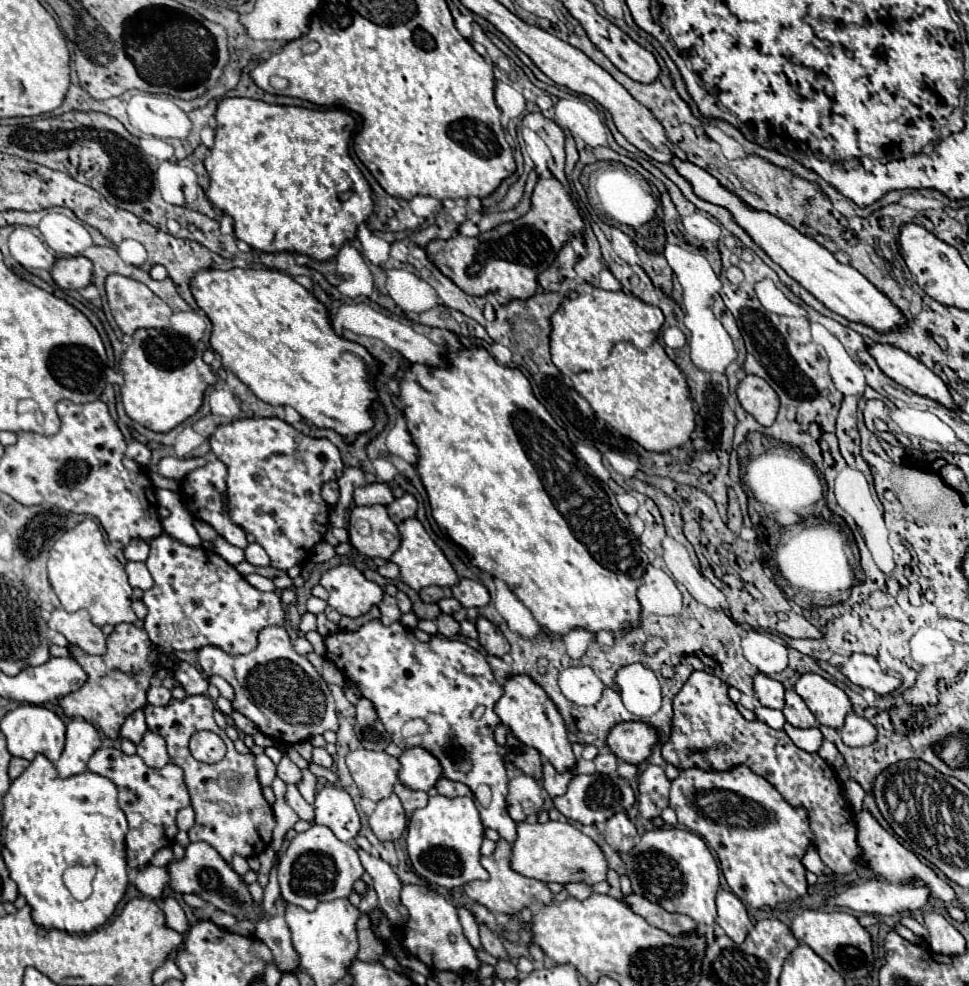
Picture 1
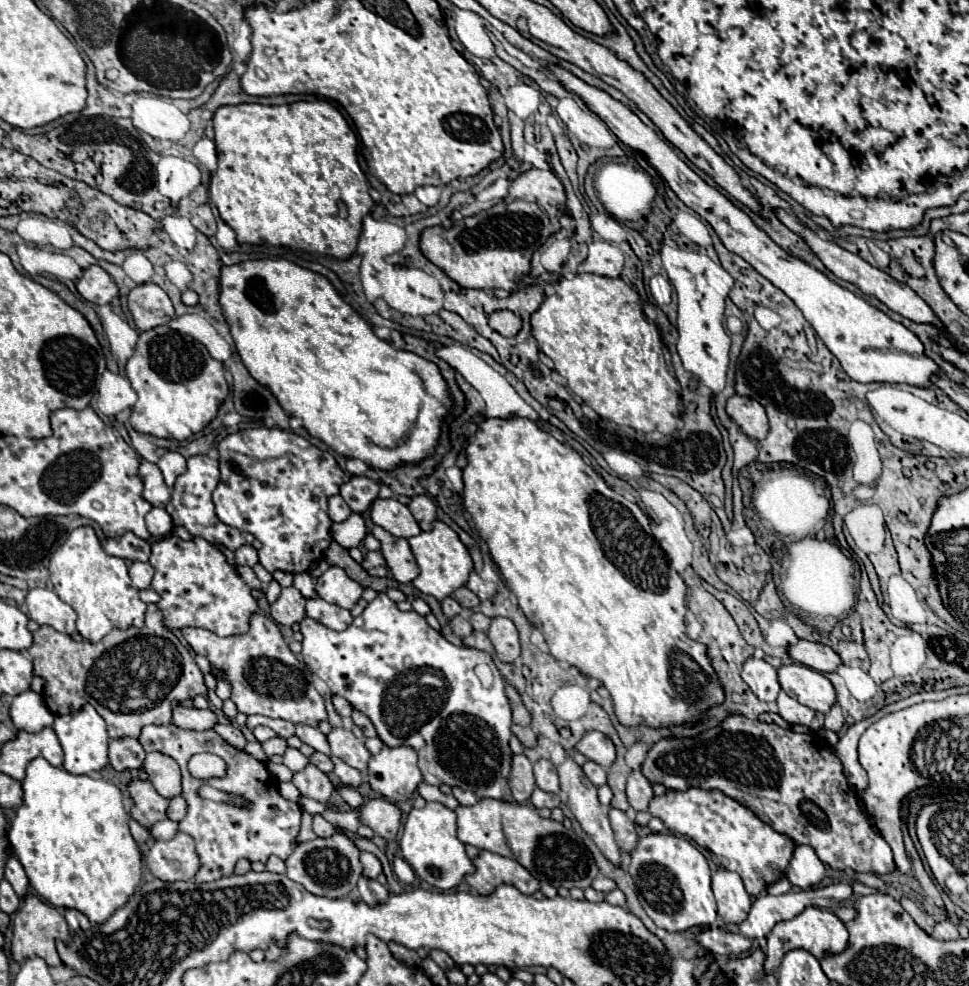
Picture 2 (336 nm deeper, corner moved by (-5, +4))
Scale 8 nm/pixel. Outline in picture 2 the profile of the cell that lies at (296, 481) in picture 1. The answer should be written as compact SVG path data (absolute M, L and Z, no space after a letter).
M256 427L228 435L218 443L218 455L220 483L212 493L218 519L234 529L252 533L262 543L258 561L266 571L286 571L292 575L306 573L312 563L324 557L324 551L332 543L328 497L338 495L340 485L346 481L344 471L338 467L336 459L328 451L316 449L304 437L276 427Z

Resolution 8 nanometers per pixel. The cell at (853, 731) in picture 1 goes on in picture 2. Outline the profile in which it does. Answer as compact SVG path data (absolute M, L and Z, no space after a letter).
M838 703L832 705L832 709L826 713L824 717L824 727L822 729L828 729L828 731L842 731L842 725L844 725L844 715L842 715L842 709L838 709Z

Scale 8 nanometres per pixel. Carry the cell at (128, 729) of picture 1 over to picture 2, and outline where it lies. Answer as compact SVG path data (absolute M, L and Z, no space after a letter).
M124 737L122 741L110 741L110 765L116 771L140 769L144 763L144 749L138 739Z

